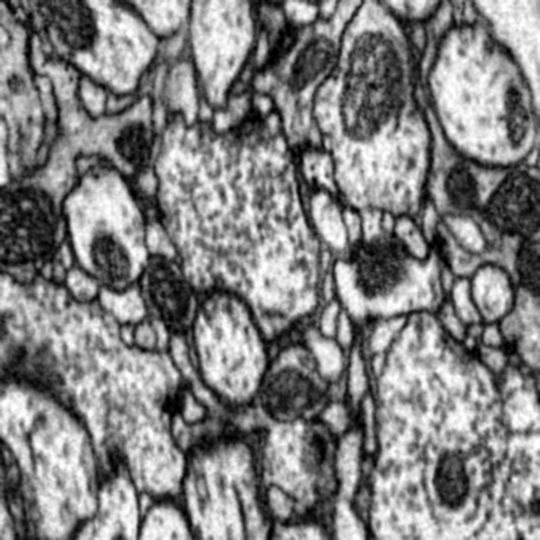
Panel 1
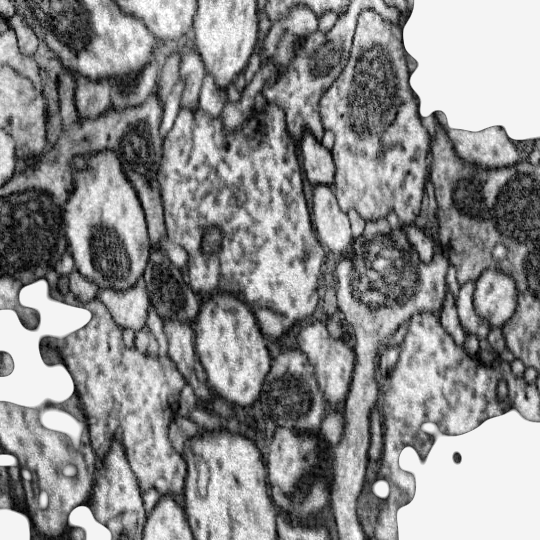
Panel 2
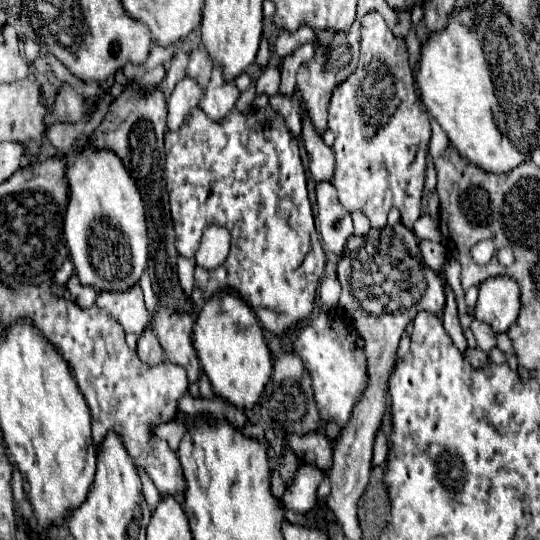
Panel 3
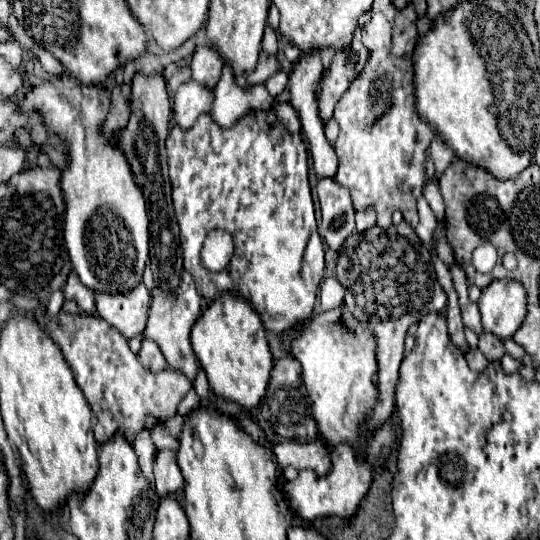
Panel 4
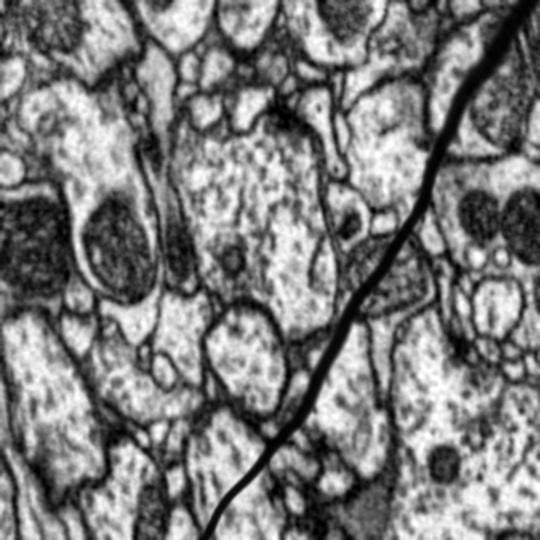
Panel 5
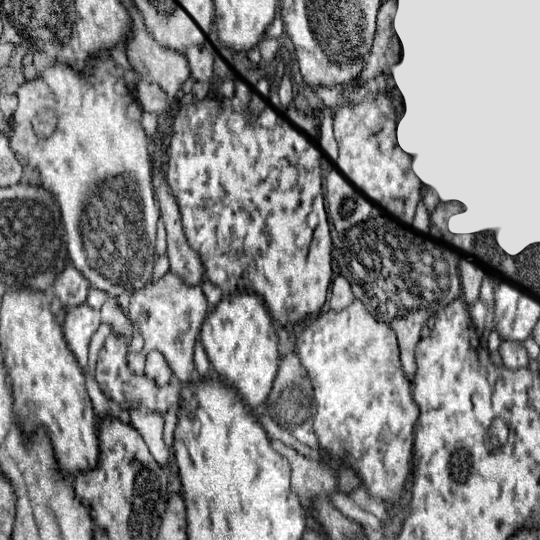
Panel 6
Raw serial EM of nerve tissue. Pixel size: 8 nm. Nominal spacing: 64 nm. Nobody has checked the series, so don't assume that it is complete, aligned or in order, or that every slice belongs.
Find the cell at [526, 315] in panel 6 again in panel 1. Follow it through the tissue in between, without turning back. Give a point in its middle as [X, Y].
[493, 295]

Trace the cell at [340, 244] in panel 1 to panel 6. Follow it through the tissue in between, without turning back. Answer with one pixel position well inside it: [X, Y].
[348, 201]

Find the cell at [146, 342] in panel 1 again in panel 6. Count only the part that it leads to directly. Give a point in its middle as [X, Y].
[157, 368]

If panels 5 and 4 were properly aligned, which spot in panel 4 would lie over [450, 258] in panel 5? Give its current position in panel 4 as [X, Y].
[462, 265]

